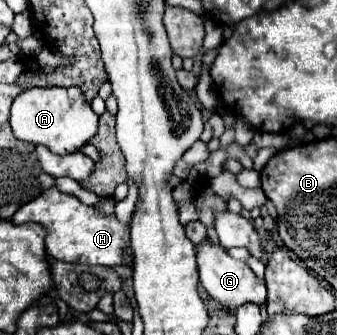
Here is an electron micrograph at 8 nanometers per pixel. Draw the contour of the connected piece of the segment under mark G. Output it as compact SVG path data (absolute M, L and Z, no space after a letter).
M208 239L196 249L196 257L198 257L198 273L200 273L200 283L204 285L204 289L208 291L208 295L222 303L224 307L230 309L238 309L244 303L256 303L256 305L264 305L266 303L266 285L262 279L258 279L252 269L244 263L244 261L236 261L228 255L228 251L224 251L220 245L210 243Z

